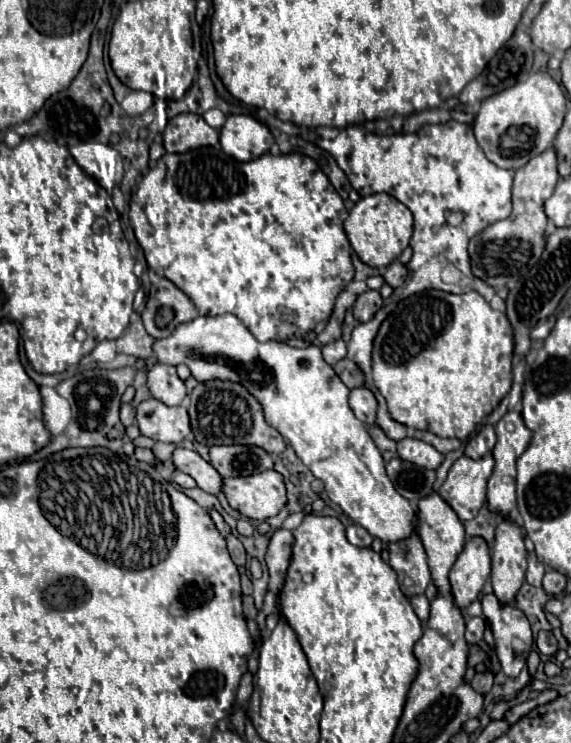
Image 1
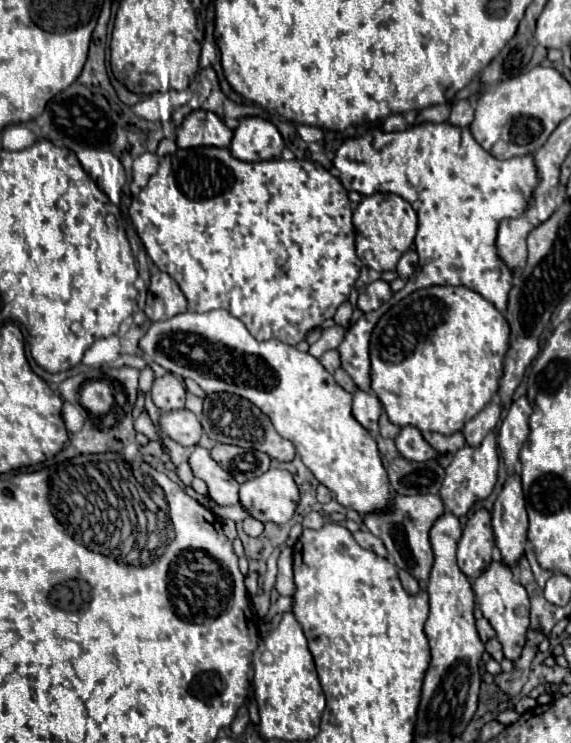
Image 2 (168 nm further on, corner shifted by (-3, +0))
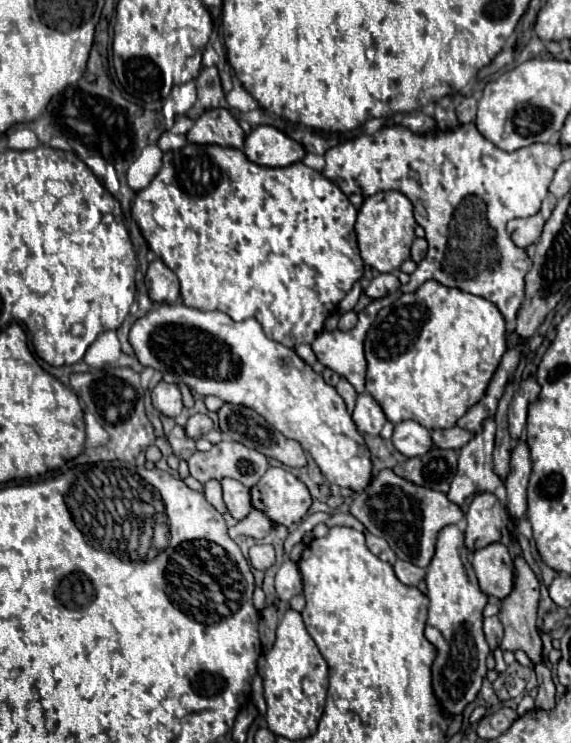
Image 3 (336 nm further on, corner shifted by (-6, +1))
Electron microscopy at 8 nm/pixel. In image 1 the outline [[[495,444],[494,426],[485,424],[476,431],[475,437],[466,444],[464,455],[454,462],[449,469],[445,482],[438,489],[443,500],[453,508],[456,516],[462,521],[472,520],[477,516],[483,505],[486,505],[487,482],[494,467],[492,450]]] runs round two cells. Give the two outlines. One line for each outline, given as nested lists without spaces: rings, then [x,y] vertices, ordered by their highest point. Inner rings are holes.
[[[484,425],[475,433],[464,449],[464,456],[468,456],[473,460],[480,460],[492,453],[493,447],[496,444],[496,434],[494,426]]]
[[[489,453],[480,460],[463,455],[449,469],[438,493],[460,520],[472,520],[486,505],[487,482],[493,467],[493,455]]]

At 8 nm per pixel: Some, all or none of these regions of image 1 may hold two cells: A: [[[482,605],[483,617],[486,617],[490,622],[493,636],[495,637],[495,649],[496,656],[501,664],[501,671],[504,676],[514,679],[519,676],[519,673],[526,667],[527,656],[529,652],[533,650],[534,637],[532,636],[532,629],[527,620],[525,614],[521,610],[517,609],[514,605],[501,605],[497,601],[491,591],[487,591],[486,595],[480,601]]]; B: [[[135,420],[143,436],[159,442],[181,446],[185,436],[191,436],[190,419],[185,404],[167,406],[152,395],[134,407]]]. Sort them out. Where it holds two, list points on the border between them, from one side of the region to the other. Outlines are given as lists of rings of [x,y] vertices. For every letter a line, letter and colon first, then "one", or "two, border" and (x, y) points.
A: one
B: one

